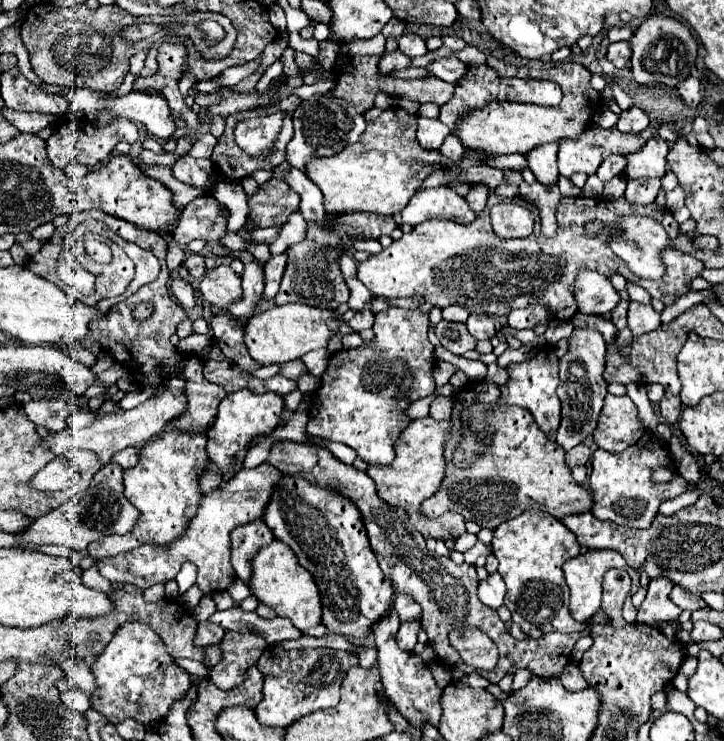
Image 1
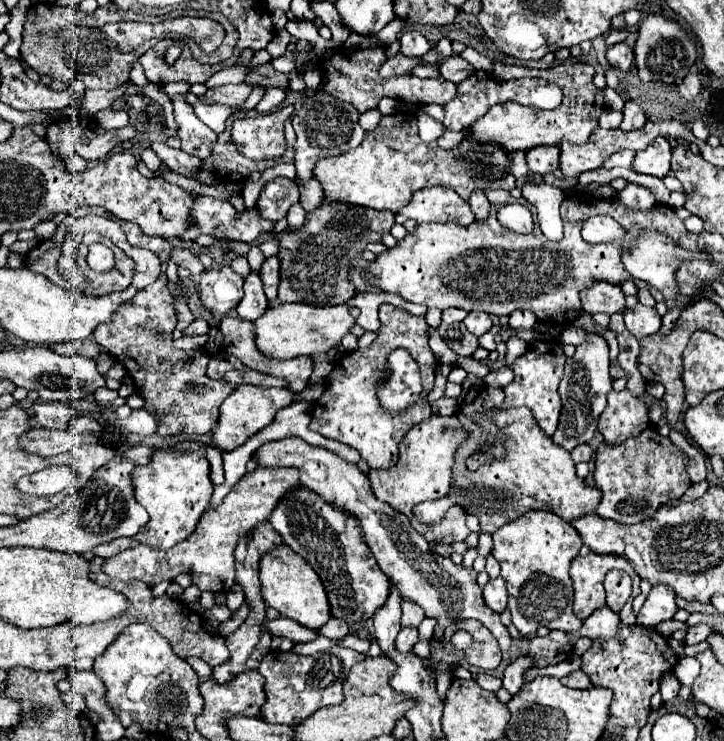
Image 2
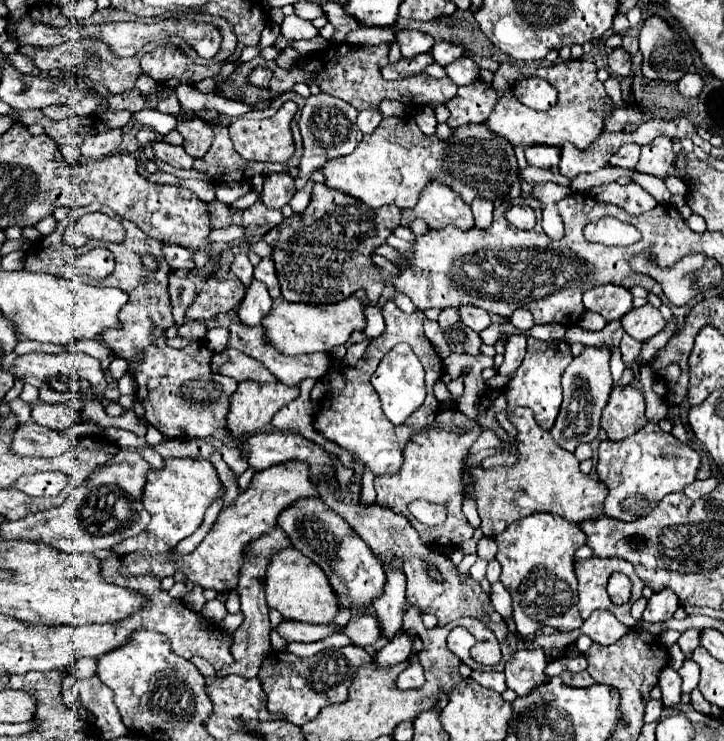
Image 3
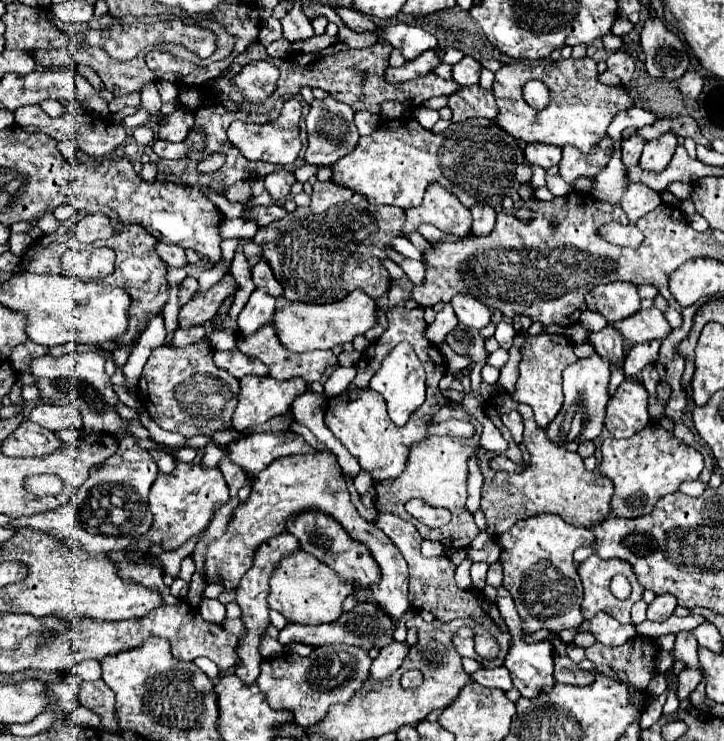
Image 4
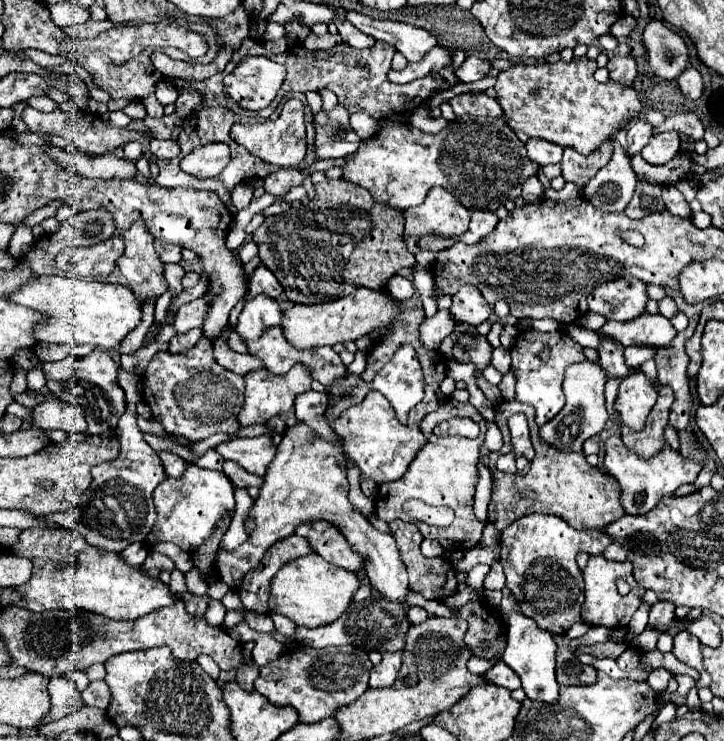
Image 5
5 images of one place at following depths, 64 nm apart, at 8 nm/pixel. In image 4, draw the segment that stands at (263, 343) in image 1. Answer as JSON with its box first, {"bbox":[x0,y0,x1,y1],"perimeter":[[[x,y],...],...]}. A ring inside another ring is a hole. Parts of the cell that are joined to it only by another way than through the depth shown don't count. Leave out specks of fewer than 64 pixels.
{"bbox":[276,290,380,352],"perimeter":[[[362,290],[350,292],[344,300],[330,302],[330,304],[304,304],[304,302],[292,302],[276,312],[276,332],[280,334],[282,344],[292,352],[310,352],[320,348],[334,348],[342,346],[344,342],[352,342],[356,336],[366,334],[370,328],[374,328],[380,320],[380,308],[372,296],[368,296]]]}

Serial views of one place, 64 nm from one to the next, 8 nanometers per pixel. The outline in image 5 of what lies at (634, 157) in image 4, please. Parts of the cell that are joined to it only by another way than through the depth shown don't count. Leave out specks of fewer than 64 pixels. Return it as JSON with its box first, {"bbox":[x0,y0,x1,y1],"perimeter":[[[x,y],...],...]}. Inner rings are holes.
{"bbox":[628,120,652,156],"perimeter":[[[638,120],[628,128],[628,156],[640,152],[652,138],[652,124]]]}

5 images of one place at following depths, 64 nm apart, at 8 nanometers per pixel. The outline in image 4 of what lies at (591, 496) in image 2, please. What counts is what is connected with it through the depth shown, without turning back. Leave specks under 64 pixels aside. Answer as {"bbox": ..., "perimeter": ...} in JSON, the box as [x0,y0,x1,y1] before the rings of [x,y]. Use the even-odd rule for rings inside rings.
{"bbox":[406,404,614,536],"perimeter":[[[520,404],[518,412],[524,418],[524,446],[530,452],[530,464],[526,466],[526,470],[522,470],[520,474],[496,472],[490,470],[488,466],[490,460],[480,460],[480,468],[484,474],[482,510],[488,520],[488,532],[490,534],[494,532],[494,536],[498,536],[506,532],[514,522],[534,514],[556,514],[568,524],[584,528],[592,528],[594,524],[602,524],[606,518],[610,518],[612,514],[610,500],[614,496],[612,480],[606,480],[606,476],[586,470],[582,456],[552,444],[546,438],[544,430],[536,426],[534,412],[528,404]],[[414,500],[406,502],[406,512],[430,528],[442,527],[451,519],[451,513],[447,509],[431,507],[424,502],[414,502]]]}

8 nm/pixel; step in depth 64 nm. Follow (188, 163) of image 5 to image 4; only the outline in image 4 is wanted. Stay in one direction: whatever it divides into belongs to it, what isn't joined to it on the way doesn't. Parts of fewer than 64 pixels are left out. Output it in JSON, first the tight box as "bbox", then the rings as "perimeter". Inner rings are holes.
{"bbox":[196,152,226,174],"perimeter":[[[212,152],[212,154],[208,154],[208,158],[196,162],[196,172],[212,174],[212,172],[220,170],[220,166],[224,166],[224,162],[226,162],[226,156],[222,152]]]}

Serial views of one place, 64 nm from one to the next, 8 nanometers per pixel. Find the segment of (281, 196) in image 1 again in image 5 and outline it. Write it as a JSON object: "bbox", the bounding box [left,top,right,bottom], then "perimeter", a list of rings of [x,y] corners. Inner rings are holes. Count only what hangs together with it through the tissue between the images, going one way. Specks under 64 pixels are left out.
{"bbox":[264,168,304,198],"perimeter":[[[288,168],[288,170],[276,170],[272,172],[266,180],[264,180],[264,190],[276,198],[286,196],[290,192],[292,186],[300,186],[304,184],[304,172],[296,170],[296,168]]]}

